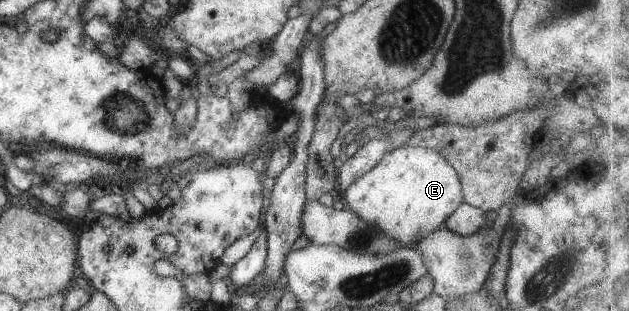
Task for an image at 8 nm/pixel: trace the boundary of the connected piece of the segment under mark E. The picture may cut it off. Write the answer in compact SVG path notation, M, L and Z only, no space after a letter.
M409 145L385 153L383 158L371 170L361 175L344 194L347 208L403 247L415 247L423 237L439 230L444 226L447 217L464 202L462 184L452 164L431 149Z

